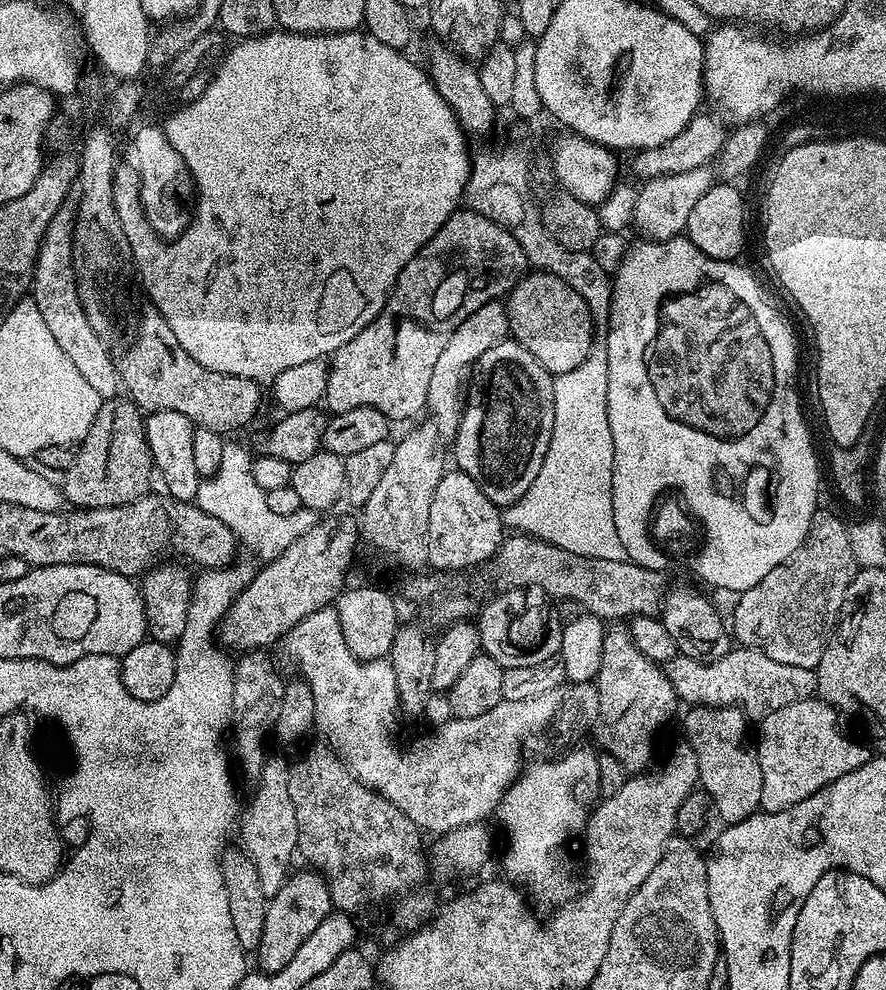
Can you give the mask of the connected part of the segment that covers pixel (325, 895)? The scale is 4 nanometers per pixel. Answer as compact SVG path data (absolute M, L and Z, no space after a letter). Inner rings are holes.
M316 870L308 872L293 871L284 885L267 901L268 909L265 912L265 926L262 931L262 940L258 949L260 956L259 967L266 972L277 972L298 954L298 948L327 916L334 910L332 890L323 875Z

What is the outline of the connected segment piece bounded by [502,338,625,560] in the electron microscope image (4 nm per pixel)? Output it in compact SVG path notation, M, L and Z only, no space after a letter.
M596 338L581 365L553 379L554 430L546 458L542 458L542 470L530 482L530 490L503 509L502 519L509 529L536 536L547 544L570 550L570 554L622 560L624 547L614 526L612 505L614 438L610 438L607 385L606 339Z

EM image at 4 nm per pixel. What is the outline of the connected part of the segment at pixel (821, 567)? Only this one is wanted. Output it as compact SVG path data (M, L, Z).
M817 511L799 550L786 558L786 562L774 566L774 570L770 570L758 586L750 586L750 590L739 593L737 600L740 601L732 612L732 620L730 616L730 628L741 645L760 648L767 656L774 658L774 662L782 662L786 666L815 670L820 665L822 654L828 648L828 641L848 599L850 582L858 571L858 559L848 537L849 525L833 512Z

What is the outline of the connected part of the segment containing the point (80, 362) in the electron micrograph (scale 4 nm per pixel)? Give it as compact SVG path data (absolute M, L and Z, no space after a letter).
M78 181L72 184L67 192L66 198L62 202L62 206L51 216L50 224L47 226L43 234L43 240L39 246L39 254L36 259L35 273L32 276L32 286L30 289L31 299L34 300L38 310L41 311L42 318L45 319L46 326L49 327L50 334L54 335L54 342L58 343L62 352L70 358L70 362L78 369L78 374L86 379L100 396L101 401L112 400L113 397L119 395L119 371L115 359L111 358L105 344L105 339L100 337L92 330L88 323L87 312L80 300L78 290L78 278L73 262L74 248L74 230L77 214L79 212L79 204L82 200L83 187Z

